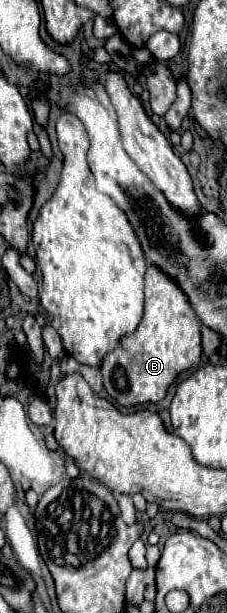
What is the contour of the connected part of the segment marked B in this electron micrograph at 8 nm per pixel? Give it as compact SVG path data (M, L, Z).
M148 267L145 274L145 299L144 317L138 325L138 329L132 335L122 337L120 345L110 351L104 361L102 361L102 377L104 377L104 389L108 395L122 407L132 407L132 405L144 405L144 403L158 403L166 397L170 385L174 379L188 369L196 369L202 359L202 339L200 339L200 321L194 315L194 309L190 307L186 295L178 289L178 285L164 275L156 267Z

